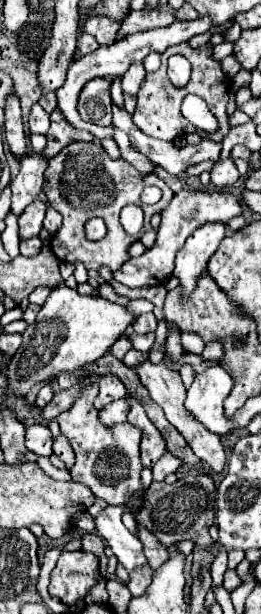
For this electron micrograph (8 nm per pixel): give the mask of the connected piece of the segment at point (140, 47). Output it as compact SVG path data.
M197 17L193 21L175 21L173 25L169 27L163 27L163 29L151 29L151 31L145 31L145 33L133 33L133 35L127 35L125 39L119 39L111 45L101 45L97 51L89 53L89 55L83 55L83 57L77 57L69 71L67 71L67 81L57 89L57 107L63 111L65 119L77 127L77 129L87 129L91 131L95 137L99 139L105 139L105 137L113 137L113 131L115 127L99 127L99 125L93 125L93 123L85 123L81 121L81 115L77 113L77 97L83 89L83 85L93 79L93 77L109 77L109 79L115 79L115 77L123 77L125 71L129 69L129 65L133 61L143 61L149 53L163 53L167 47L171 45L179 45L179 43L185 43L189 41L193 35L199 35L199 33L205 33L209 29L213 29L213 21L209 21L209 17Z

